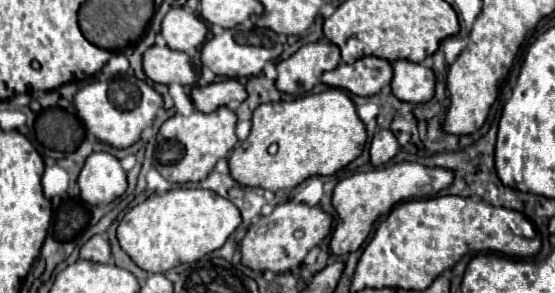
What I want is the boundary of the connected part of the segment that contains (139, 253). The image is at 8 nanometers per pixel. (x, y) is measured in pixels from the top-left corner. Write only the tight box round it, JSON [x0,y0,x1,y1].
[117,189,241,273]

